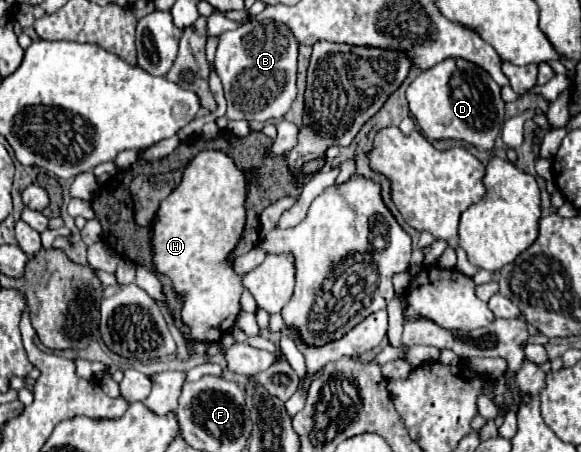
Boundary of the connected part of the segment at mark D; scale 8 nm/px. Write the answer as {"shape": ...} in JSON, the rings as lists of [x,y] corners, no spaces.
{"shape":[[[444,59],[422,71],[406,89],[410,111],[428,139],[462,139],[480,151],[494,147],[504,123],[500,85],[466,59]]]}

